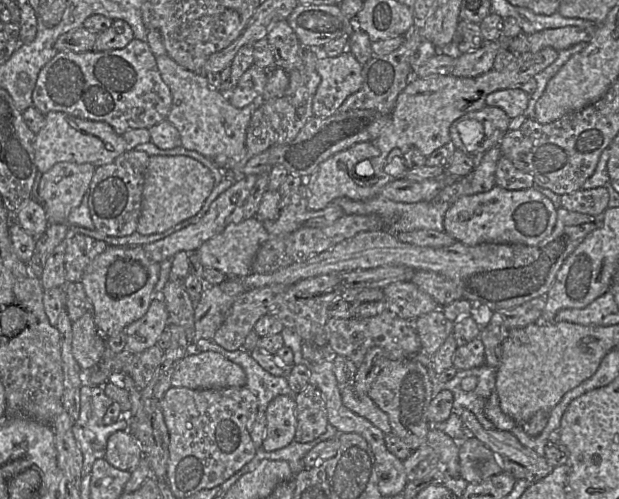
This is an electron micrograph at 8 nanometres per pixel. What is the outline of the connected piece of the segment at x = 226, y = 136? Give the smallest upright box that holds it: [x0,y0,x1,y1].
[155,54,258,171]

